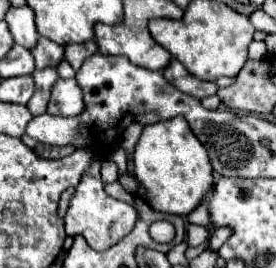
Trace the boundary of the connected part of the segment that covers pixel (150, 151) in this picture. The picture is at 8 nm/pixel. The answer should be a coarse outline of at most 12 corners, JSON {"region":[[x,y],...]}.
{"region":[[186,119],[146,125],[134,177],[150,207],[188,215],[212,165]]}

